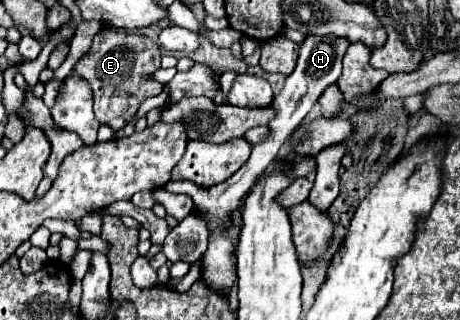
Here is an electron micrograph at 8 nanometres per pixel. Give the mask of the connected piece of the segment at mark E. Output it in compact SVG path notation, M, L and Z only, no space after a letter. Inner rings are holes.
M104 27L94 35L90 51L78 59L74 73L90 83L94 91L94 113L100 123L108 123L114 131L120 131L134 117L144 99L162 93L162 85L152 79L152 73L160 69L160 57L160 47L148 43L142 35L130 35L112 27Z

